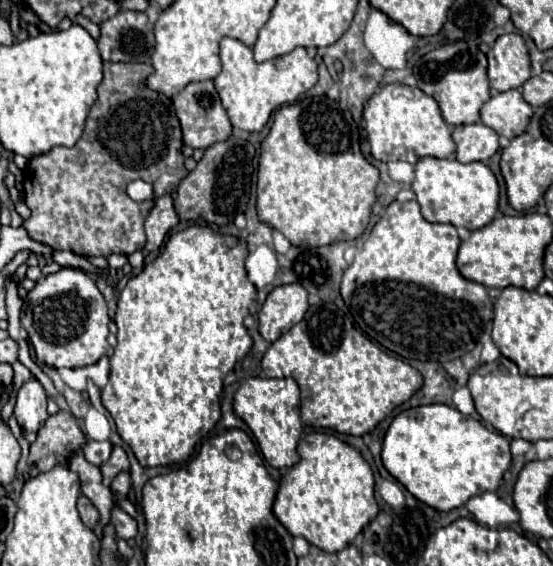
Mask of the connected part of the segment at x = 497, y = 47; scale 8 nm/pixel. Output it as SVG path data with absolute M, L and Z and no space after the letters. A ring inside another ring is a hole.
M504 34L492 46L496 68L488 68L490 88L506 92L522 86L530 76L530 56L520 34Z

